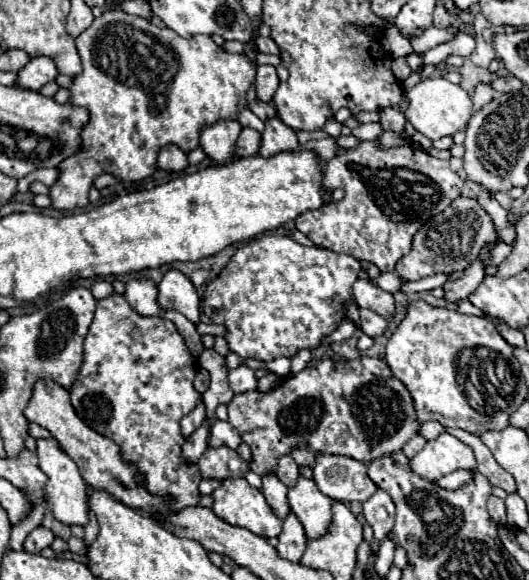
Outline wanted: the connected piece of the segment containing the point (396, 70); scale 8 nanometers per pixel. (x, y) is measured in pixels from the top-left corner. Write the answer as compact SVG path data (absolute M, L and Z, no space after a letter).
M397 57L397 59L391 61L391 73L393 73L399 81L403 81L403 79L407 79L407 77L411 75L411 67L405 63L405 57Z

